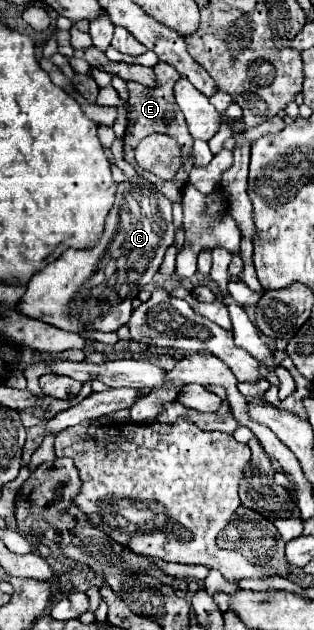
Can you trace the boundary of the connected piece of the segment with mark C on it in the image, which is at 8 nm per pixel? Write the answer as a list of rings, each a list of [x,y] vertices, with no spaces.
[[[140,176],[126,179],[116,185],[116,201],[100,241],[90,249],[66,249],[54,263],[34,273],[18,305],[24,315],[64,331],[116,331],[130,319],[132,299],[152,281],[172,241],[168,197]]]

